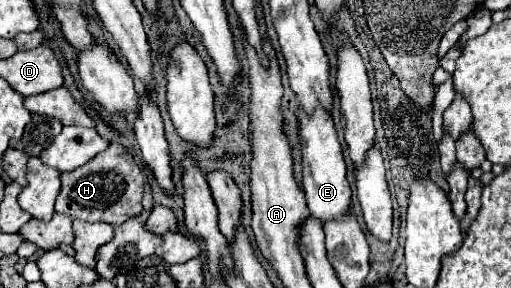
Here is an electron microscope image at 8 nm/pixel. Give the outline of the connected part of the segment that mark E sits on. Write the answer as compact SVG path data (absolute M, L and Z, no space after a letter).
M297 109L299 115L299 137L303 145L303 191L307 197L307 205L311 209L311 217L315 217L321 225L331 219L345 215L351 205L351 187L345 177L345 161L341 153L341 143L337 139L337 131L333 127L333 119L317 109L311 117Z

